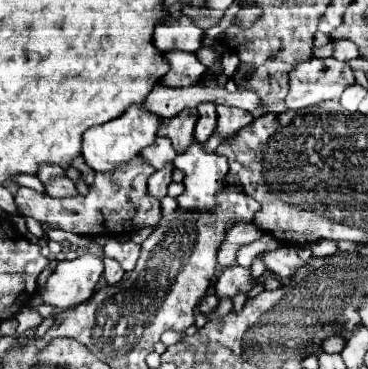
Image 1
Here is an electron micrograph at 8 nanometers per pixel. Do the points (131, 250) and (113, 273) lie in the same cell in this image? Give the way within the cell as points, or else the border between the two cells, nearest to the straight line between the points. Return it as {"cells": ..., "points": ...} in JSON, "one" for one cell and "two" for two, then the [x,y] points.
{"cells":"two","points":[[105,254],[115,259],[115,261],[118,261],[121,264],[121,267],[126,272]]}

